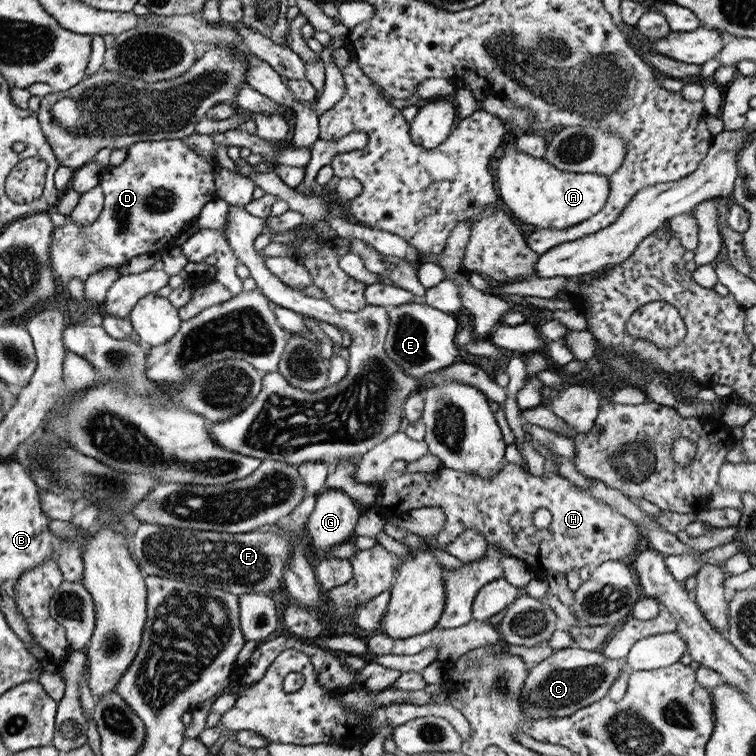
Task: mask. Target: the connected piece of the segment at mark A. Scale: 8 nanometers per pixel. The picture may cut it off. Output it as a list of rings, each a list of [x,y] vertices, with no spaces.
[[[503,144],[500,147],[498,155],[497,173],[495,182],[499,190],[499,198],[503,204],[509,208],[512,219],[517,218],[523,224],[529,225],[529,228],[566,230],[571,226],[582,223],[585,219],[591,218],[597,214],[601,207],[605,205],[607,195],[609,194],[609,177],[601,174],[591,173],[571,173],[557,170],[549,162],[542,158],[535,158],[523,152],[514,152],[512,145]]]

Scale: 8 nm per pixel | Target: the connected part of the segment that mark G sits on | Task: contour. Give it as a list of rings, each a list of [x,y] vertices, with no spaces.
[[[326,489],[315,496],[314,508],[306,522],[306,538],[319,550],[327,553],[344,543],[353,533],[359,512],[349,496]]]

